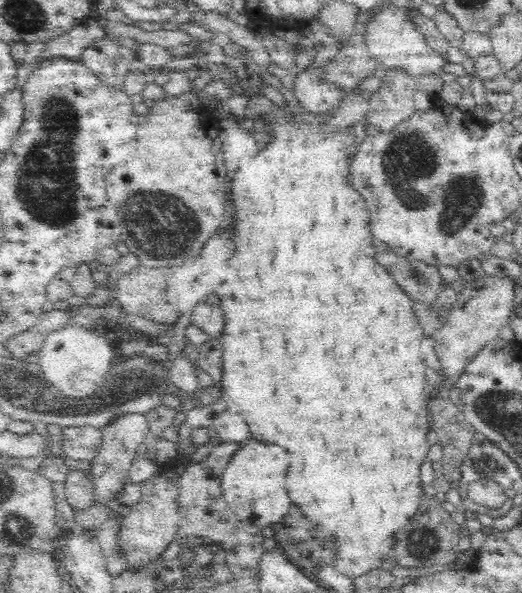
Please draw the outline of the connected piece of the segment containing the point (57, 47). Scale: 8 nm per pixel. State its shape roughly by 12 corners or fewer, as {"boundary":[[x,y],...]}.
{"boundary":[[97,18],[69,28],[49,38],[42,56],[78,60],[105,31]]}

